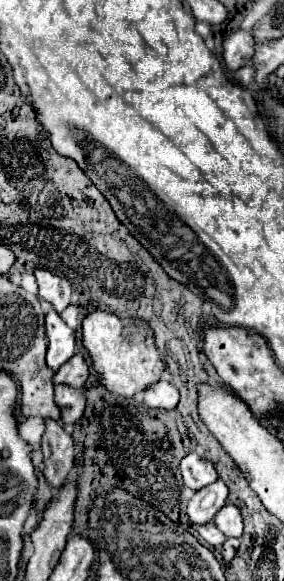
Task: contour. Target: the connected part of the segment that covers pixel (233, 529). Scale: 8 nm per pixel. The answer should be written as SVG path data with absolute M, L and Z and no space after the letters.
M226 504L216 516L214 524L226 538L240 538L242 536L242 516L234 504Z

